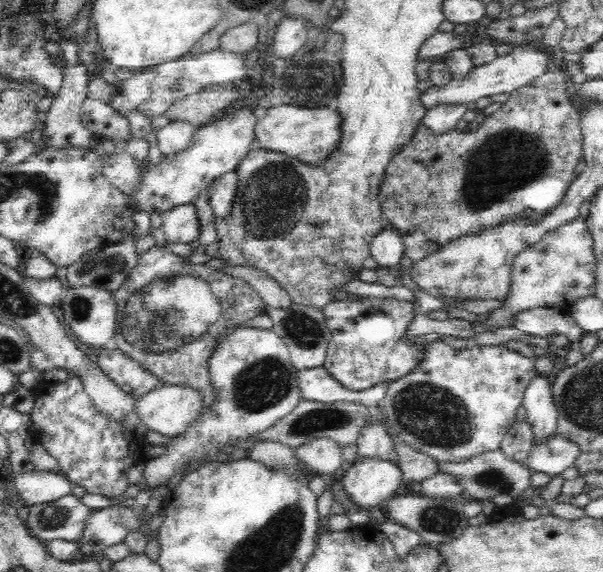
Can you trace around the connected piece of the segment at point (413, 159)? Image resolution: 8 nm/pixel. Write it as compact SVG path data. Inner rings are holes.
M548 65L542 76L512 91L476 133L448 130L438 135L420 123L412 139L385 167L385 178L379 187L383 218L402 236L405 256L414 263L460 236L492 229L509 220L539 220L559 207L576 177L574 169L583 159L580 115L570 102L562 71Z

